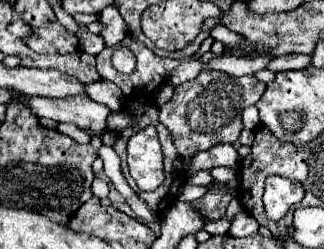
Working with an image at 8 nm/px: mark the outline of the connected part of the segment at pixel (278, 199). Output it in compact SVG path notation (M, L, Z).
M268 180L266 190L268 196L272 198L264 198L264 210L266 210L266 218L272 222L282 220L290 210L290 206L298 204L304 198L304 188L298 182L274 184L274 180Z

